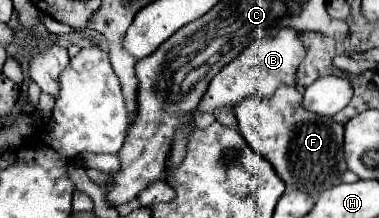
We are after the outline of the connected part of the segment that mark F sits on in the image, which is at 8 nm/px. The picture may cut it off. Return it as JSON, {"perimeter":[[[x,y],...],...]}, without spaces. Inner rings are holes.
{"perimeter":[[[283,85],[283,89],[277,89],[269,99],[253,97],[251,101],[243,101],[243,105],[235,107],[235,117],[239,133],[245,137],[249,147],[273,165],[275,173],[289,189],[299,189],[317,197],[315,181],[317,193],[341,183],[341,175],[347,171],[343,157],[343,123],[307,111],[297,89]]]}

